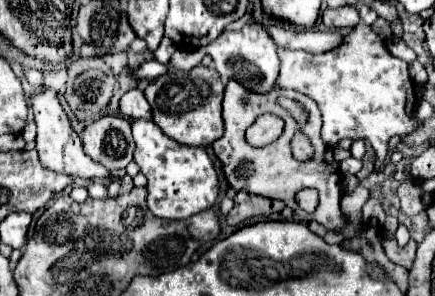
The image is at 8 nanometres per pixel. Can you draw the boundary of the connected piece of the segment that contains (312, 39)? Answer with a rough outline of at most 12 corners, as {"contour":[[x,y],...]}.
{"contour":[[268,28],[272,40],[290,50],[322,54],[342,46],[336,32],[290,32]]}

